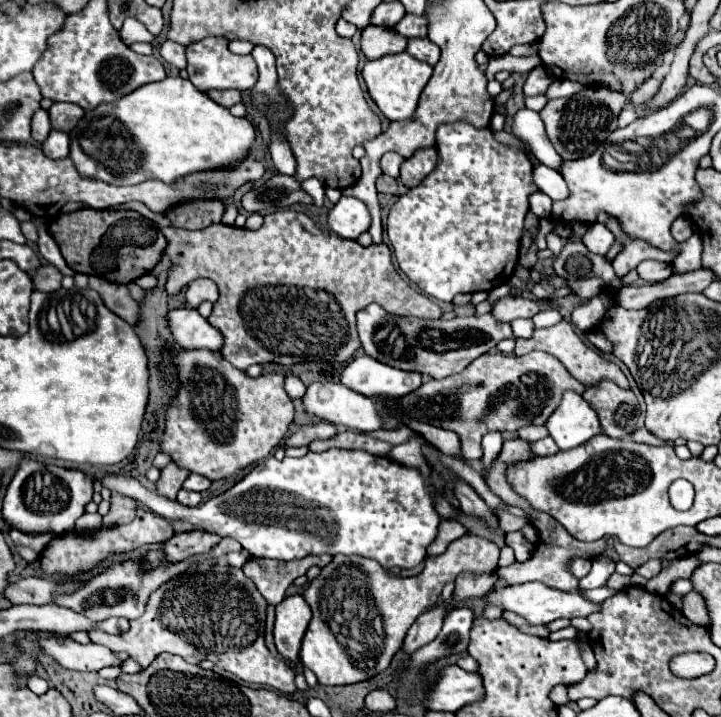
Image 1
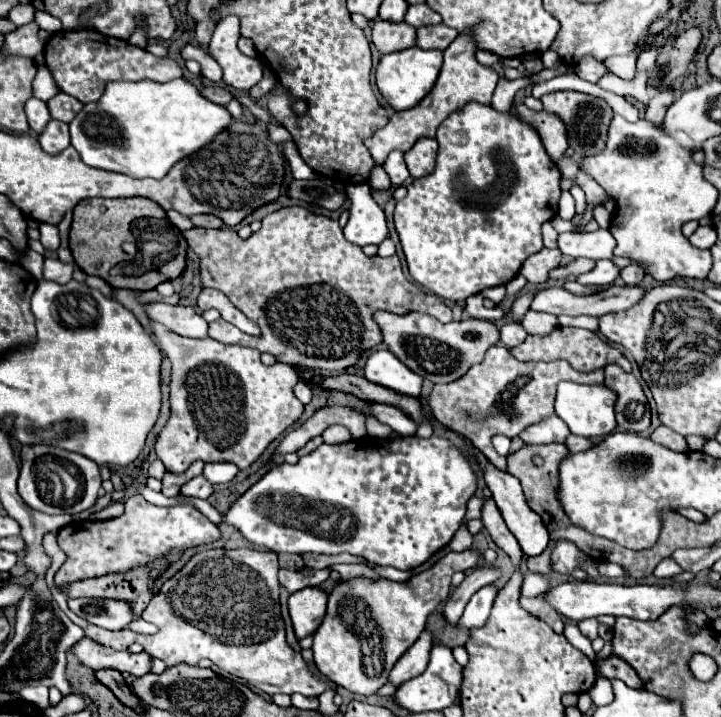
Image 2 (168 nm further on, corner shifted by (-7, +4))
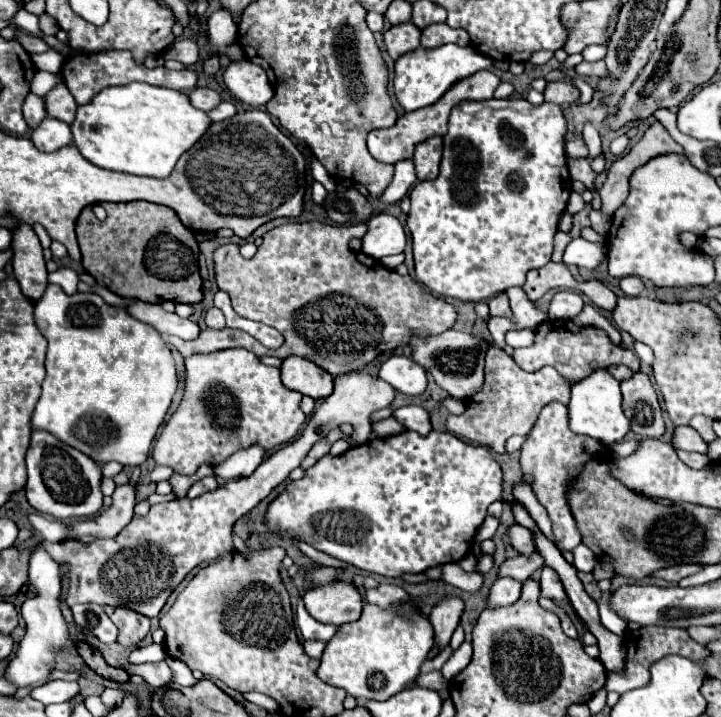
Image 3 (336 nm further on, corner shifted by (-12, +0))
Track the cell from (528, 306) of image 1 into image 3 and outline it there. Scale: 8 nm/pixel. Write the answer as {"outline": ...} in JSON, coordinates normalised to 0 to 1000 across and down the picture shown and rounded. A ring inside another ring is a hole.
{"outline":[[[774,406],[763,423],[763,445],[793,445],[807,434],[807,417],[796,406]]]}

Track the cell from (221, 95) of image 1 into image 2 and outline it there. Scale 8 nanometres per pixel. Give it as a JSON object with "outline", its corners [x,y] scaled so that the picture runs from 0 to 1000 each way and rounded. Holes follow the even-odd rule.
{"outline":[[[290,119],[290,121],[279,124],[279,132],[301,146],[315,146],[323,138],[323,130],[309,119]]]}

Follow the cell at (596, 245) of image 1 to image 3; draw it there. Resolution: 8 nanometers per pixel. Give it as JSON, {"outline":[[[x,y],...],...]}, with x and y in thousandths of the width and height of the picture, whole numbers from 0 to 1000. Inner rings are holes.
{"outline":[[[807,331],[793,333],[793,339],[785,344],[782,353],[782,367],[785,370],[799,370],[799,372],[813,372],[813,375],[827,375],[838,358],[838,344],[818,339]]]}

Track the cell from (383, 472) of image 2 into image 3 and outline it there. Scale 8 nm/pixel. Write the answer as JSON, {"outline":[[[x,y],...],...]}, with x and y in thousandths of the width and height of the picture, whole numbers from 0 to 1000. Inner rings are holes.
{"outline":[[[560,601],[555,607],[544,607],[544,609],[533,609],[533,612],[524,609],[524,612],[508,615],[502,621],[483,626],[477,635],[469,635],[469,637],[460,637],[460,635],[447,637],[436,651],[430,651],[424,657],[422,668],[402,671],[397,676],[397,682],[374,702],[372,715],[369,715],[369,732],[377,741],[388,741],[402,749],[413,749],[416,755],[424,755],[427,760],[438,763],[441,768],[449,768],[472,782],[480,782],[480,785],[502,794],[502,796],[524,799],[533,805],[555,805],[558,799],[588,799],[596,791],[632,785],[632,782],[644,780],[646,771],[652,771],[652,763],[657,757],[657,746],[660,746],[663,735],[674,724],[677,704],[685,699],[693,699],[693,696],[696,696],[696,654],[674,623],[652,621],[652,618],[630,609],[627,604],[596,601],[596,607],[585,609],[585,607],[577,607],[574,601]]]}

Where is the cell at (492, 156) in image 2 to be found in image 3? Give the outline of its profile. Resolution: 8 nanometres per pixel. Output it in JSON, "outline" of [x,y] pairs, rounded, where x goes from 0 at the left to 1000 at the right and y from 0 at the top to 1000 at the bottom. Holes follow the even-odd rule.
{"outline":[[[677,138],[677,141],[641,141],[627,152],[621,185],[616,188],[616,216],[610,227],[610,244],[602,252],[583,252],[569,266],[571,294],[566,297],[566,319],[574,336],[574,367],[577,367],[577,389],[591,397],[605,411],[630,414],[641,420],[671,420],[685,411],[699,409],[707,400],[724,400],[730,392],[730,381],[735,375],[752,372],[763,364],[766,356],[766,331],[774,322],[774,305],[785,291],[788,272],[793,266],[793,250],[785,230],[785,185],[788,169],[782,163],[782,152],[771,144],[738,146],[730,138]]]}

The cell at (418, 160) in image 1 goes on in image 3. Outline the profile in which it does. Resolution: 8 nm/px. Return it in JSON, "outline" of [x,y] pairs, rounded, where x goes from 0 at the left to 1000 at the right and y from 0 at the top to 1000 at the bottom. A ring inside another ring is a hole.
{"outline":[[[596,191],[585,199],[577,202],[574,211],[574,230],[580,238],[580,250],[605,250],[607,247],[607,233],[613,222],[613,191]]]}

